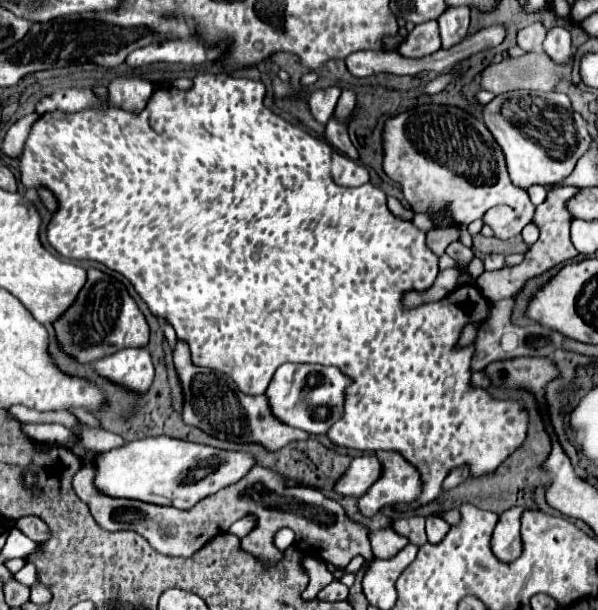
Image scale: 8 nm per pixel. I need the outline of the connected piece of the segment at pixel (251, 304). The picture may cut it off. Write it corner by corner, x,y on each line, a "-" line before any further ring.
211,72
197,74
197,76
193,78
193,86
191,86
189,90
179,90
179,88
173,88
173,86
157,88
157,90
151,94
151,98
149,98
147,108
141,110
141,114
131,114
131,112
127,112
127,110
113,108
113,106
107,102
107,86
93,86
91,90
93,90
93,94
95,94
99,100
103,100
101,106
107,106
107,108
97,106
97,108
85,108
85,110
79,110
79,112
59,112
59,110
55,112
55,110
53,110
53,112
47,112
47,114
39,116
39,118
33,122
31,132
29,132
29,138
27,138
27,142
25,142
25,146
23,146
23,152
21,152
21,156
19,156
21,184
23,184
25,188
35,188
35,190
37,190
37,188
49,188
49,190
53,192
53,196
57,198
57,202
59,202
57,210
55,210
53,216
51,216
51,222
47,224
47,240
49,240
49,244
51,244
61,256
71,258
71,260
73,260
73,258
75,258
75,260
95,260
95,262
101,262
101,264
105,264
107,268
111,268
111,270
123,274
123,276
133,284
133,288
135,288
135,292
141,296
141,300
149,306
151,314
153,314
155,318
159,318
159,320
167,320
167,322
175,328
177,338
189,344
193,362
195,362
197,366
207,366
207,368
213,368
213,370
217,370
217,372
223,372
223,374
231,376
243,394
251,394
251,396
255,396
255,394
265,394
265,388
269,386
273,372
275,372
281,364
285,364
285,362
323,364
323,366
337,366
339,370
343,370
343,374
351,378
351,384
349,384
347,390
345,390
343,416
339,418
337,424
333,424
333,428
327,430
327,438
329,438
335,446
353,448
353,450
361,450
361,452
395,450
395,452
399,452
407,462
411,462
411,464
417,468
417,472
419,472
419,476
421,476
421,494
419,494
413,502
395,502
395,504
393,504
393,510
399,512
399,514
413,512
413,510
417,510
417,508
421,508
421,506
425,506
425,504
431,504
431,502
435,502
437,498
441,498
441,496
445,494
443,480
447,478
447,474
449,474
453,468
469,466
469,476
471,476
471,478
487,476
487,474
493,474
493,472
499,468
499,464
501,464
503,460
507,460
509,454
513,454
517,448
523,446
523,442
525,442
525,438
527,438
527,428
529,428
529,412
527,412
525,404
519,402
519,400
495,400
495,398
491,398
489,392
485,392
483,388
473,386
473,384
471,384
471,358
473,358
473,354
475,354
475,342
469,344
469,346
457,348
459,334
461,334
461,330
463,330
467,324
475,324
475,322
477,322
477,328
479,328
481,324
487,322
487,318
489,318
489,314
491,314
491,304
487,302
487,298
483,298
483,294
479,292
479,288
477,288
475,284
467,284
467,288
459,288
459,294
449,294
449,296
445,296
445,298
439,300
439,302
427,302
427,304
421,304
421,306
415,306
415,308
405,308
405,306
403,306
403,294
409,292
409,290
423,292
423,290
431,288
433,282
435,282
435,278
437,278
437,272
439,272
439,266
437,266
437,264
439,264
439,258
427,248
427,244
425,244
425,232
417,230
411,222
405,222
405,220
393,216
393,214
389,212
389,208
387,208
387,196
385,196
385,192
379,190
379,188
375,188
373,184
365,184
365,186
361,186
361,188
343,188
343,186
337,186
335,180
331,178
331,158
333,158
333,154
340,153
330,144
327,144
325,140
319,140
319,138
311,136
307,130
303,130
303,128
299,128
299,126
295,126
295,124
283,120
281,116
273,114
271,110
267,110
267,108
263,106
263,84
261,84
259,80
235,78
235,76
229,76
229,74
211,74

